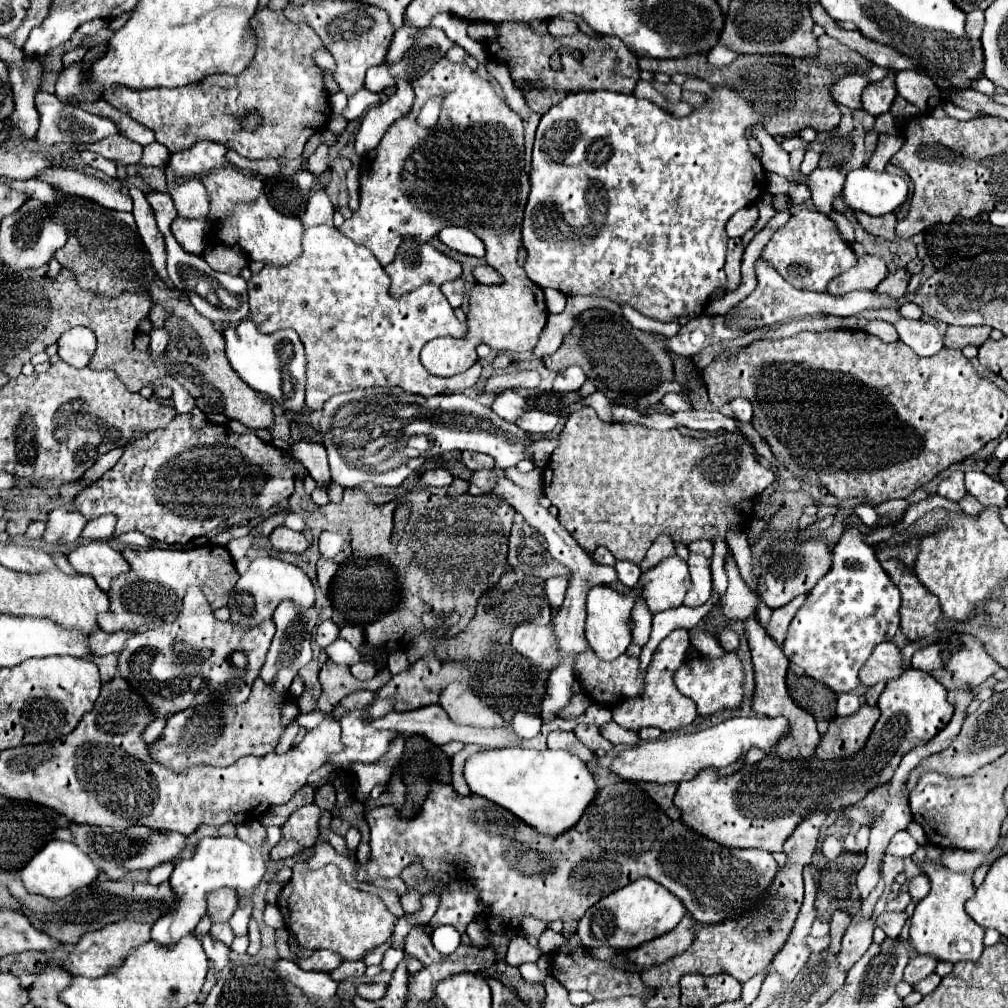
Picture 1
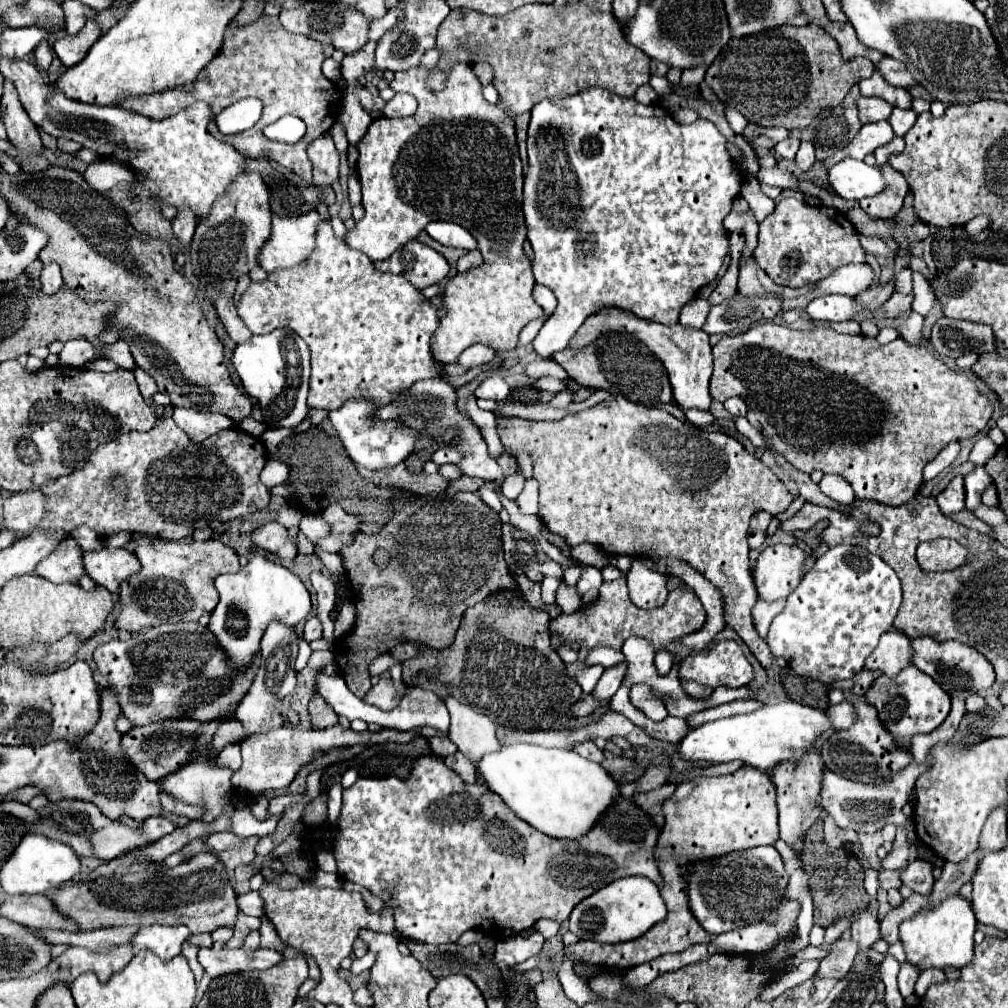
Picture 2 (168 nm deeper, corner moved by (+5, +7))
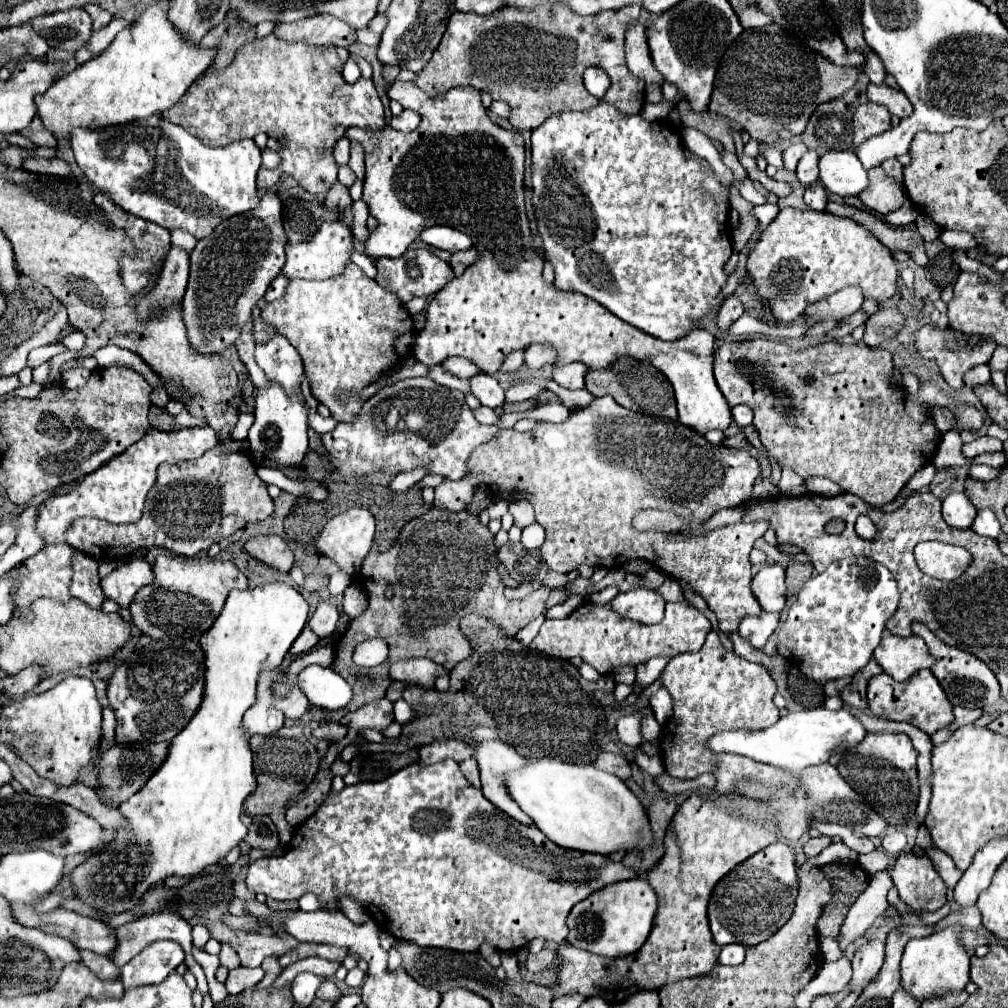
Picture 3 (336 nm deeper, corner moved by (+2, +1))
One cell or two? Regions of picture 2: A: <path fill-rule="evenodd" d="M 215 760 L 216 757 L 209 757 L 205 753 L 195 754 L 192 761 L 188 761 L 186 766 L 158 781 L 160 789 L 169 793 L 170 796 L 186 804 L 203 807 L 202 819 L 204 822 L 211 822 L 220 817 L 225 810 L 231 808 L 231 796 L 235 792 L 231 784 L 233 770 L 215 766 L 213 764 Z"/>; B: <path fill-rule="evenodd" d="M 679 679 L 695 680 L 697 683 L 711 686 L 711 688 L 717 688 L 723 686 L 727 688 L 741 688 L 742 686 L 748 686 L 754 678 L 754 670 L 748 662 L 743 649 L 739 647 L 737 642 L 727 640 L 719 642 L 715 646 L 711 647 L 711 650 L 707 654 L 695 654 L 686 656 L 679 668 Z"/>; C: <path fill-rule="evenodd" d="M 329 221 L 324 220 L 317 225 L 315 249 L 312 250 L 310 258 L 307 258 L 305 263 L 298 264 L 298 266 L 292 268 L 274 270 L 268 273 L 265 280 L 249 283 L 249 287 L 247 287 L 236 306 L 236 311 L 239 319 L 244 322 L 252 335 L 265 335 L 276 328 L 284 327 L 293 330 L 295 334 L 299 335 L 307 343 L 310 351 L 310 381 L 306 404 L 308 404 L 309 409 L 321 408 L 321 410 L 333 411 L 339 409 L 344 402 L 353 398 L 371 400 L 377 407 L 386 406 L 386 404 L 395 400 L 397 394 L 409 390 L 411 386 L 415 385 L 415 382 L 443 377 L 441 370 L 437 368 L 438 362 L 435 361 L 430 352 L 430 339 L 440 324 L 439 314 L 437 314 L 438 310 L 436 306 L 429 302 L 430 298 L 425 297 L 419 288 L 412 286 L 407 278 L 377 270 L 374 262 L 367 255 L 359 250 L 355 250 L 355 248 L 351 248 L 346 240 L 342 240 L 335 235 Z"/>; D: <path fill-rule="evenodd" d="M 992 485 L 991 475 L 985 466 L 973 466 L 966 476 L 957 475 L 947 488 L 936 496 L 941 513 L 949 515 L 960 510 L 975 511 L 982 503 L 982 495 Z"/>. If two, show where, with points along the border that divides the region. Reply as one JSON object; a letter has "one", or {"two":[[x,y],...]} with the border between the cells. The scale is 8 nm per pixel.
{"A":"one","B":"one","C":"one","D":{"two":[[964,477],[963,486],[966,508]]}}

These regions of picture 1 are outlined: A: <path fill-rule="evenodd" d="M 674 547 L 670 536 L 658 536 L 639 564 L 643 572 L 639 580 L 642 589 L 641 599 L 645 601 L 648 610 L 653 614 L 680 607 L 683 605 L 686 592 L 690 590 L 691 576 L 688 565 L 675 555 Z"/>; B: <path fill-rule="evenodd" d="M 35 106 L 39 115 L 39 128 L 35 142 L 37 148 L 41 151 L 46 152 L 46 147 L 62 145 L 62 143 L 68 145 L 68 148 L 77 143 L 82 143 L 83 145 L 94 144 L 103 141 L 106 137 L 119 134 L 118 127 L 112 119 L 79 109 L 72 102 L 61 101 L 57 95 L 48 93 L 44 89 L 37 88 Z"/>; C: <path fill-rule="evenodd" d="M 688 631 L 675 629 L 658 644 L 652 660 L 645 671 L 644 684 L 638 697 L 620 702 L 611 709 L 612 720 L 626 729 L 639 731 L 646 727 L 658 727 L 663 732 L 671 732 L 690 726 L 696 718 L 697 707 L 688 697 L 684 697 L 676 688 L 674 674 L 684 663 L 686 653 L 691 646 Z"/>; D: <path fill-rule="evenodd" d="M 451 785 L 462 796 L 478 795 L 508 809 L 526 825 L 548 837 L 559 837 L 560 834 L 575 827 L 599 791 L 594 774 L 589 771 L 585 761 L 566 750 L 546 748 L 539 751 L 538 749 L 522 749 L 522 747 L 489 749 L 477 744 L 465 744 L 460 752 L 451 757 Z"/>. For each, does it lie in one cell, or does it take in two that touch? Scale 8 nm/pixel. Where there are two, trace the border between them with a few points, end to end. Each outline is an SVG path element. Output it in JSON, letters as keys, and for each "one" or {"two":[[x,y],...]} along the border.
{"A":{"two":[[675,555],[663,557],[655,565],[643,572]]},"B":"one","C":"one","D":{"two":[[489,749],[474,752],[464,763],[463,777],[471,793]]}}

